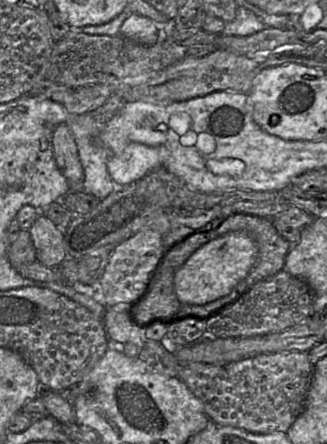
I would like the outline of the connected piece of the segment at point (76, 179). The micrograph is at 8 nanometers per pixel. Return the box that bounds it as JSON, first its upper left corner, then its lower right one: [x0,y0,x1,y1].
[52,125,84,192]

